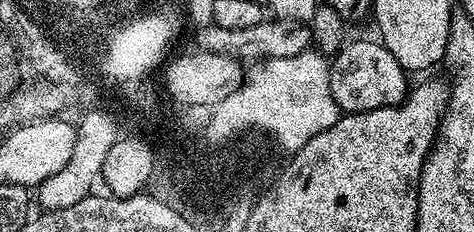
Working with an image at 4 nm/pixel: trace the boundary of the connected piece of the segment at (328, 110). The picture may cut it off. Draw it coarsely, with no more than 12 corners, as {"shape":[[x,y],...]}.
{"shape":[[316,49],[254,62],[210,135],[246,124],[306,138],[335,125],[330,60]]}

